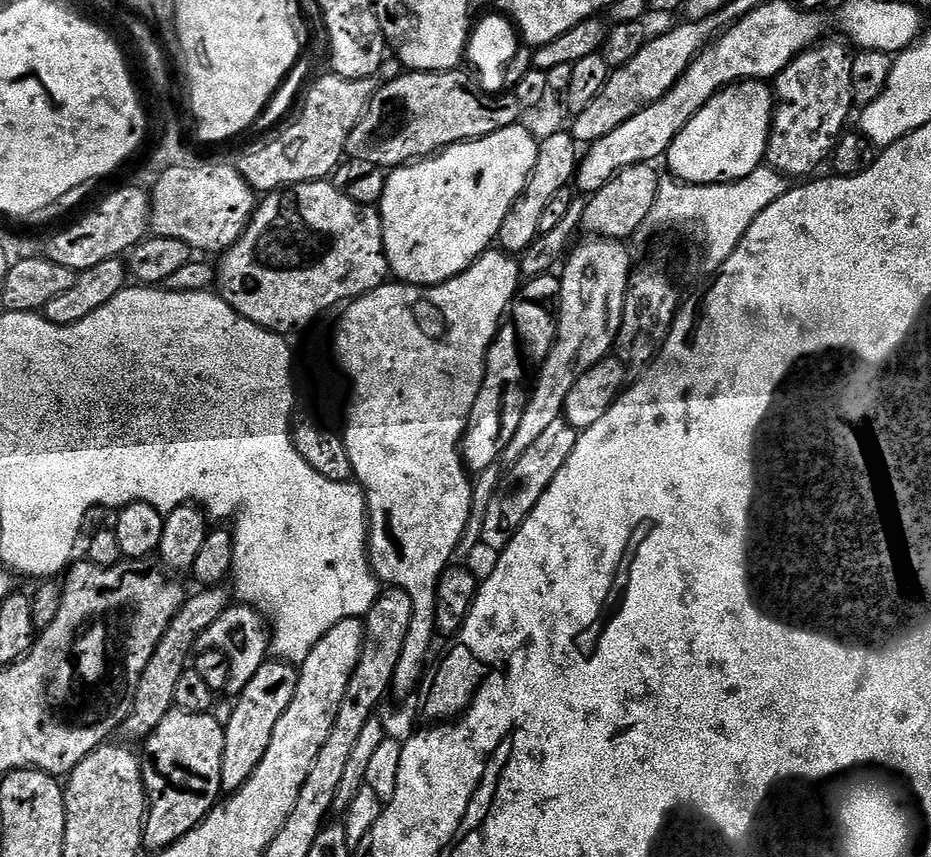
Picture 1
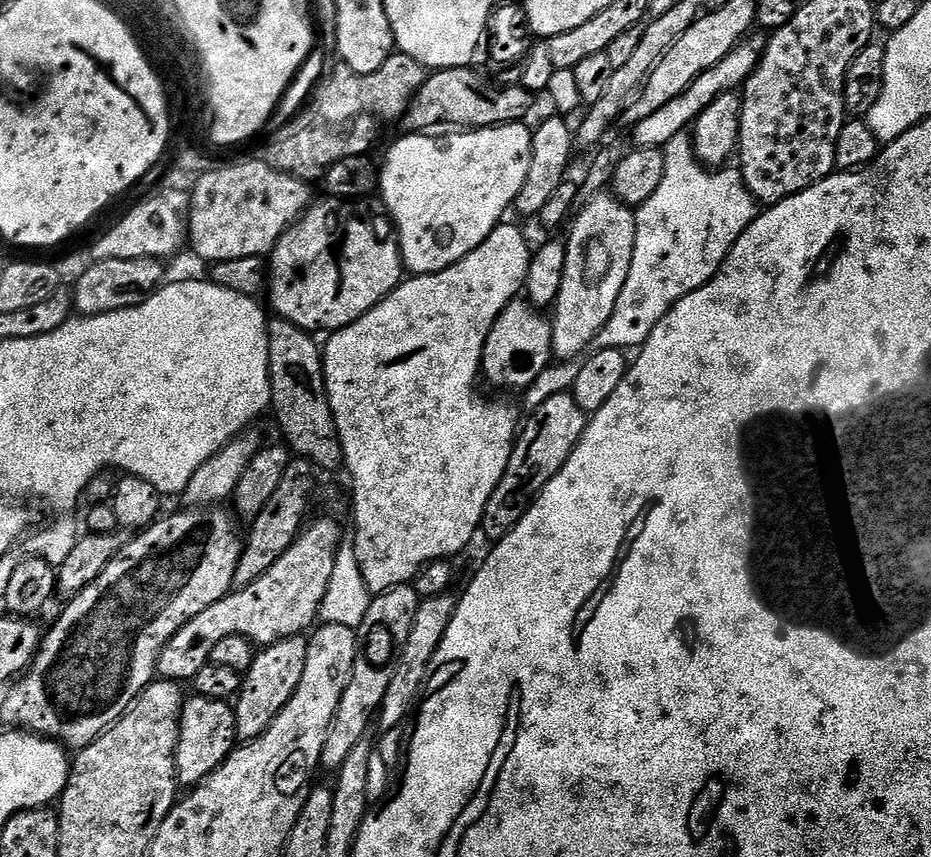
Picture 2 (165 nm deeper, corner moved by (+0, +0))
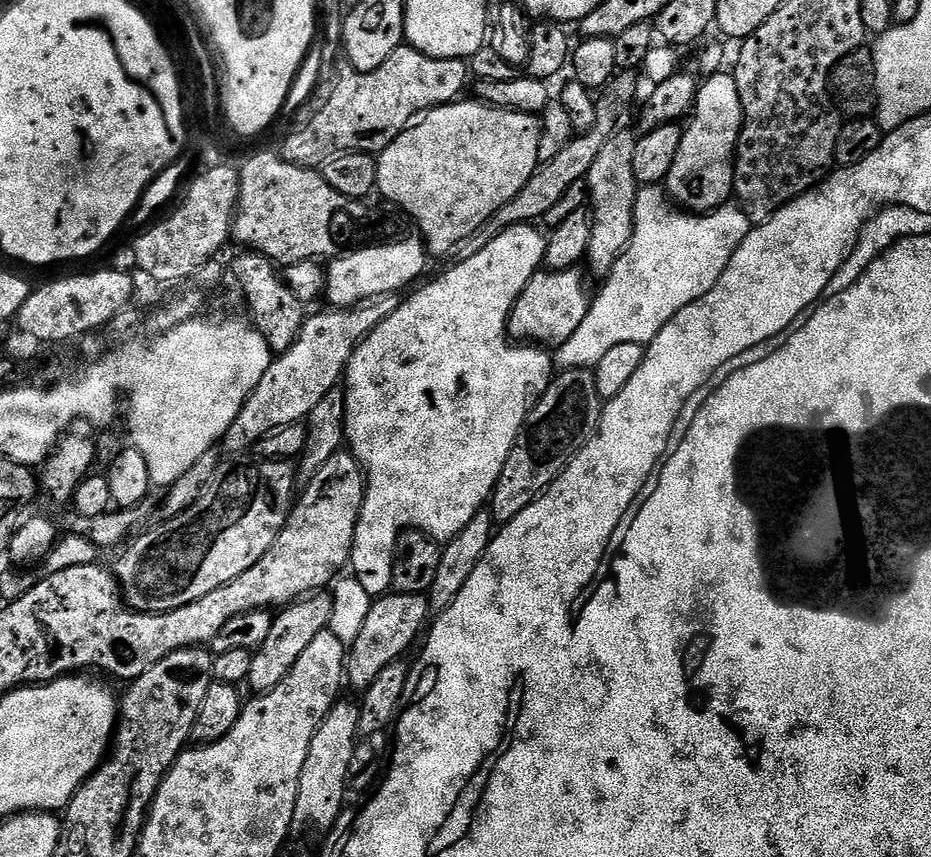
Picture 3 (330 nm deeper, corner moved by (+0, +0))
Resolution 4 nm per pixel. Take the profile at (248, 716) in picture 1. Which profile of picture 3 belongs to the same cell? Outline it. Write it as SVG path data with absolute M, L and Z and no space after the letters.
M324 590L311 593L279 609L272 617L270 634L266 642L262 642L262 646L252 652L252 665L246 681L247 687L252 687L253 693L263 694L274 686L278 686L278 682L282 682L282 678L290 674L294 662L298 662L302 650L306 650L306 646L314 642L314 637L326 631L331 613L332 597Z

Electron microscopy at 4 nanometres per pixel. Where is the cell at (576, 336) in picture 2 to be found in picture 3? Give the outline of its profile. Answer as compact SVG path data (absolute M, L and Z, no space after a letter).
M617 130L613 132L612 137L608 139L606 144L602 146L602 150L598 150L598 156L594 158L594 166L590 166L586 177L588 185L588 204L590 205L590 215L592 218L592 229L590 230L590 242L586 255L586 265L592 272L601 272L607 274L612 271L612 267L616 264L616 260L628 248L628 243L632 237L632 222L634 220L634 202L636 201L636 193L638 185L634 178L634 146L636 145L638 136L635 131L623 132Z

